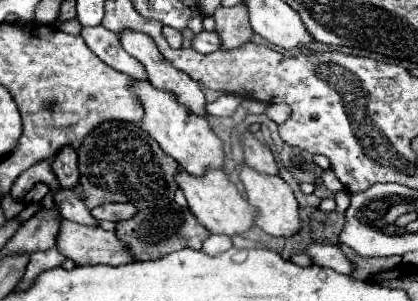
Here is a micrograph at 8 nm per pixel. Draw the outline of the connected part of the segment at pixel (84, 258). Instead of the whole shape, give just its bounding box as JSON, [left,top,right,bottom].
[56,222,136,264]

